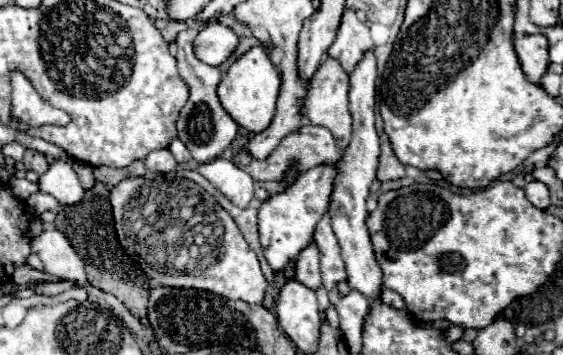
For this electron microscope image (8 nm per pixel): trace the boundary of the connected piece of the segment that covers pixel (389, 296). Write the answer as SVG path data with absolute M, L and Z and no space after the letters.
M382 289L382 303L388 305L388 307L394 307L394 309L402 309L406 311L406 305L402 301L402 297L390 289Z

